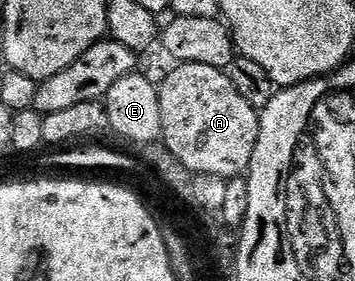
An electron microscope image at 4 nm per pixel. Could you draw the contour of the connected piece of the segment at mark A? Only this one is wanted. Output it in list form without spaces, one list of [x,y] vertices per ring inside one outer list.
[[[181,63],[158,85],[160,99],[160,117],[162,119],[161,140],[165,147],[184,165],[191,174],[218,176],[225,179],[241,177],[252,163],[252,151],[256,151],[258,138],[259,110],[251,107],[241,97],[240,91],[232,87],[229,75],[216,67],[204,67],[204,63]]]

